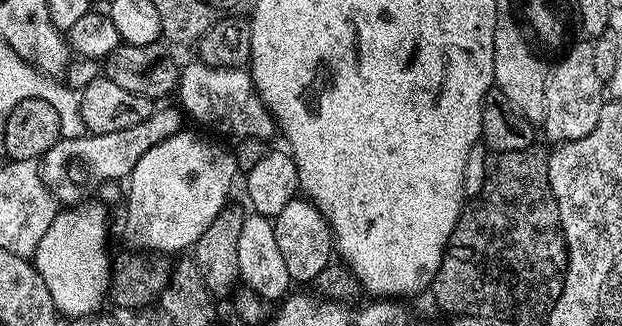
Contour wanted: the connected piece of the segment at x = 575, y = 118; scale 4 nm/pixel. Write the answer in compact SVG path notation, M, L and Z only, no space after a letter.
M582 38L579 44L569 45L570 53L559 62L555 68L551 67L546 73L546 119L544 129L554 142L565 142L584 138L584 134L592 134L596 130L596 122L600 122L600 110L604 103L604 76L598 72L593 58L594 45L589 39Z

